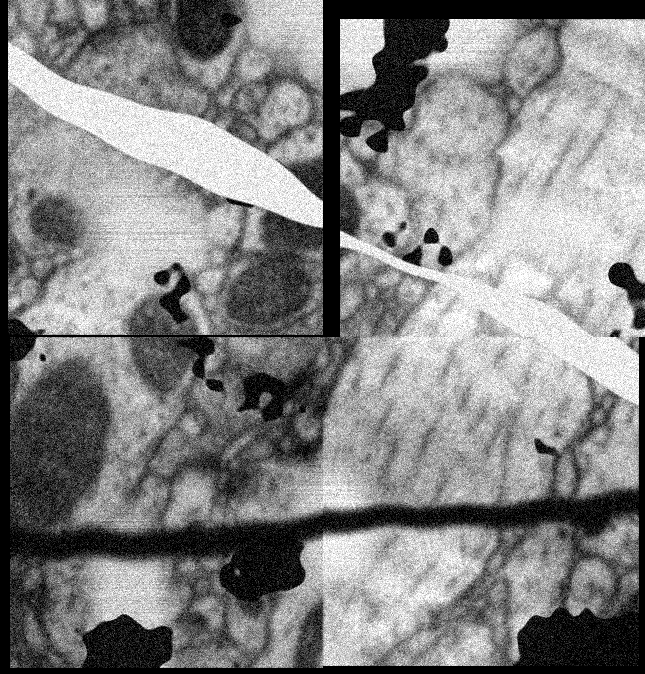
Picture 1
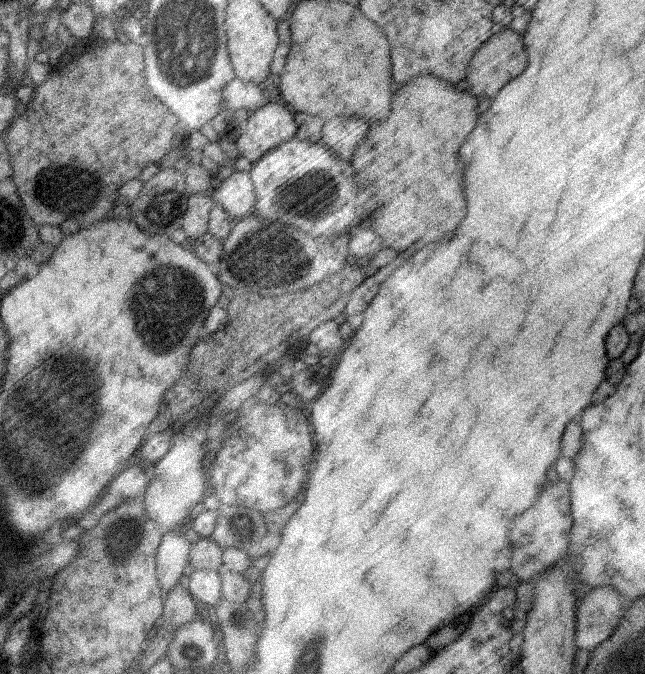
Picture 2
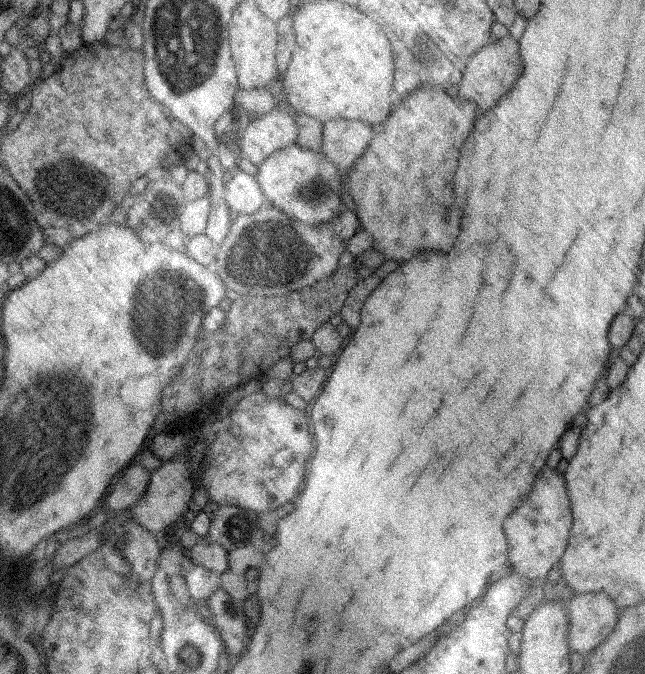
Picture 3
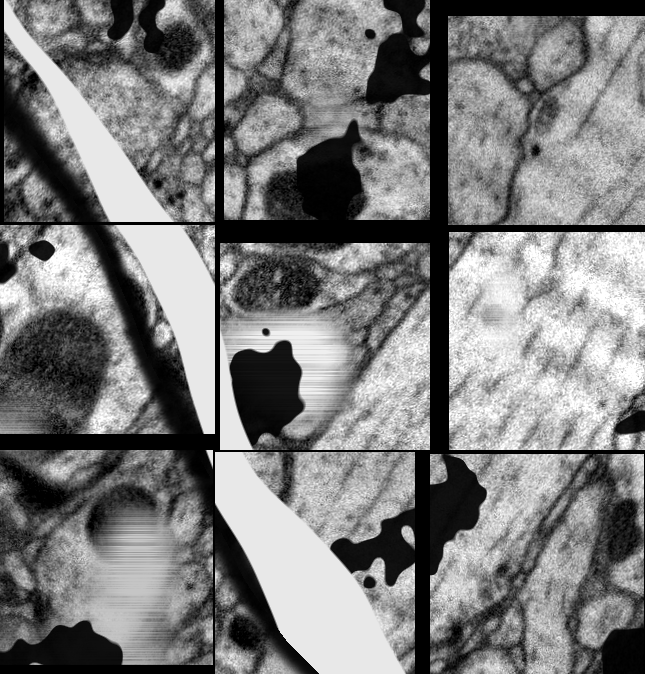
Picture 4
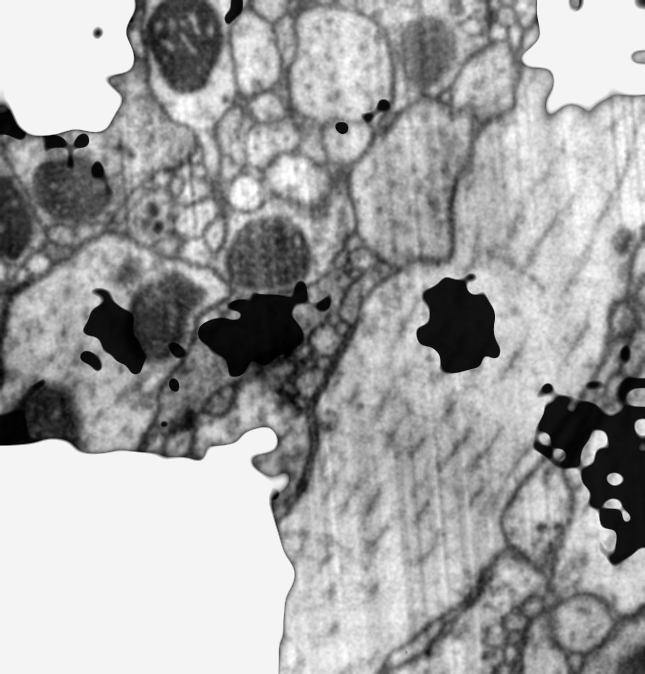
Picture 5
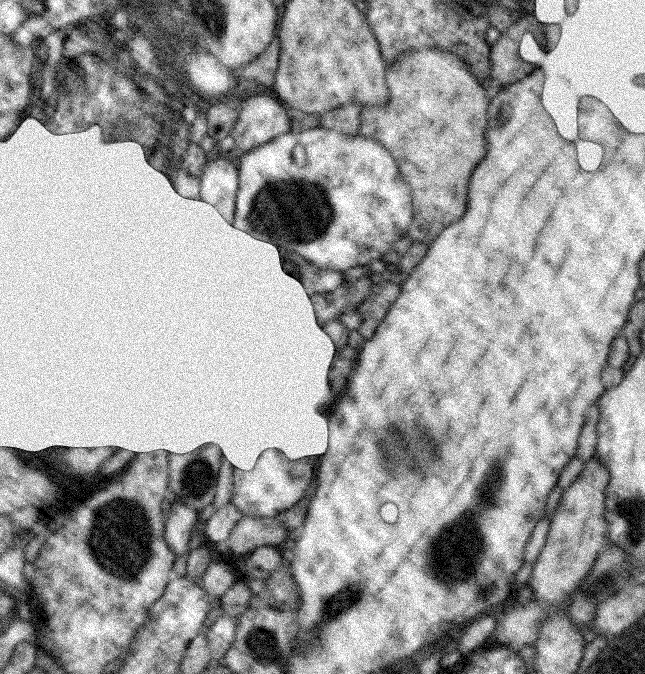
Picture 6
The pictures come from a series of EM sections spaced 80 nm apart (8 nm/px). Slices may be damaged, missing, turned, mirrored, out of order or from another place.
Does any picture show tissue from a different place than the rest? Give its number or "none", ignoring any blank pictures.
none

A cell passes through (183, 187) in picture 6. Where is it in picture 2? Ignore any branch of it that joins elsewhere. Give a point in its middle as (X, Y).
(197, 220)

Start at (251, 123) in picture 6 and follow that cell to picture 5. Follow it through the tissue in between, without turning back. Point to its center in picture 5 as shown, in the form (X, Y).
(266, 140)

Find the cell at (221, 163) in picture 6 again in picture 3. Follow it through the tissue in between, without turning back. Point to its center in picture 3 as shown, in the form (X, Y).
(244, 193)

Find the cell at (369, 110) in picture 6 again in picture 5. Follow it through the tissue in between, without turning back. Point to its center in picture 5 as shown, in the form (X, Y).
(403, 188)

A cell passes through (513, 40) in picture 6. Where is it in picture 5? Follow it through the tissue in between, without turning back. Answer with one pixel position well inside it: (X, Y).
(486, 84)

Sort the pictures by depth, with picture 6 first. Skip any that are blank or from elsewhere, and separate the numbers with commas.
6, 4, 1, 2, 3, 5

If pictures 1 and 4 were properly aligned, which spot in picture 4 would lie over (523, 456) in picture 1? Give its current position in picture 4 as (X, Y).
(578, 421)

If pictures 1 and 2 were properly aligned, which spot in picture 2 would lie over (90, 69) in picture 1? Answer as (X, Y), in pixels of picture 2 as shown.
(74, 79)

